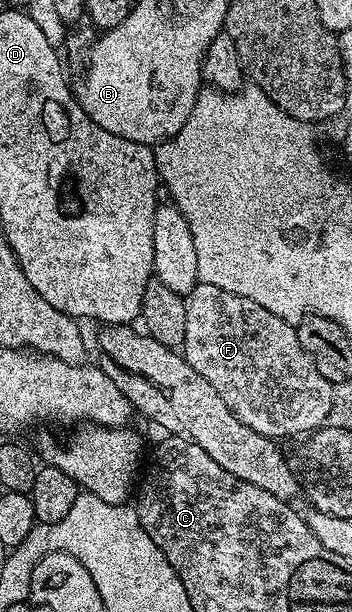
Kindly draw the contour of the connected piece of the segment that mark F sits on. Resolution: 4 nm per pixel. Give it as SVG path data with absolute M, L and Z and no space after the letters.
M198 282L195 284L195 287L188 292L186 300L185 341L181 348L181 354L197 373L209 381L209 385L212 385L213 389L220 394L221 401L223 401L225 405L228 405L229 409L233 410L233 415L237 417L239 421L244 422L249 429L254 429L257 433L261 433L262 436L267 436L270 439L279 441L282 440L281 437L299 435L305 432L305 434L311 433L320 428L328 420L326 418L333 407L334 384L331 384L327 378L323 377L321 373L318 372L317 367L313 365L312 359L302 349L294 324L284 321L281 317L277 317L277 315L271 313L271 311L267 311L265 307L258 305L255 301L251 301L251 299L247 299L247 297L241 295L235 295L235 293L220 289L216 287L216 285Z

